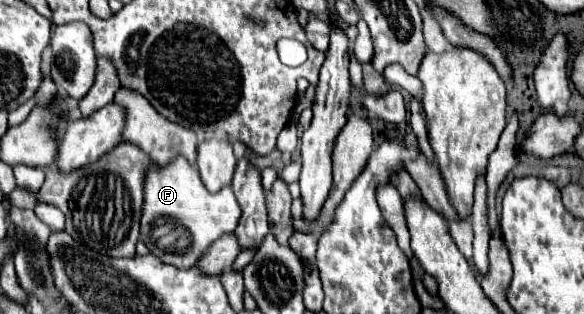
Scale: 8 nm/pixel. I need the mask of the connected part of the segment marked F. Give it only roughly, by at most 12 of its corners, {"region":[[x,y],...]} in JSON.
{"region":[[182,156],[146,176],[140,238],[194,266],[242,216]]}

